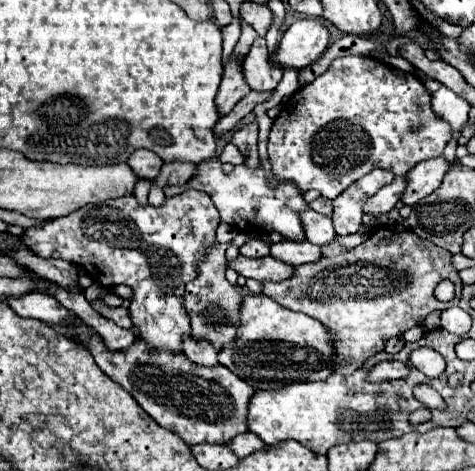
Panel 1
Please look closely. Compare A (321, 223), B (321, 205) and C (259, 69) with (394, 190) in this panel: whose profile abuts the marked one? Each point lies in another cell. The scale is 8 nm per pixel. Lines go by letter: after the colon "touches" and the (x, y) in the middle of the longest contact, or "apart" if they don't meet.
A: apart
B: apart
C: apart

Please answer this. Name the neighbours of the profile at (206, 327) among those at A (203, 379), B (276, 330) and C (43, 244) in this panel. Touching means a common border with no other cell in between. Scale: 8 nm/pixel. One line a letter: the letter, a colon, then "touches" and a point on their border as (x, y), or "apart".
A: apart
B: touches (236, 324)
C: touches (189, 281)

